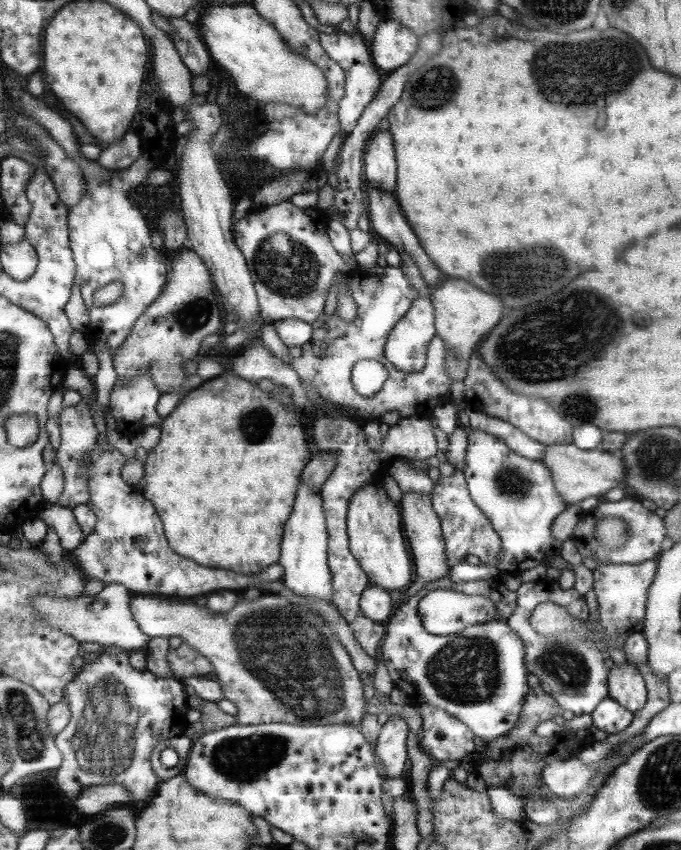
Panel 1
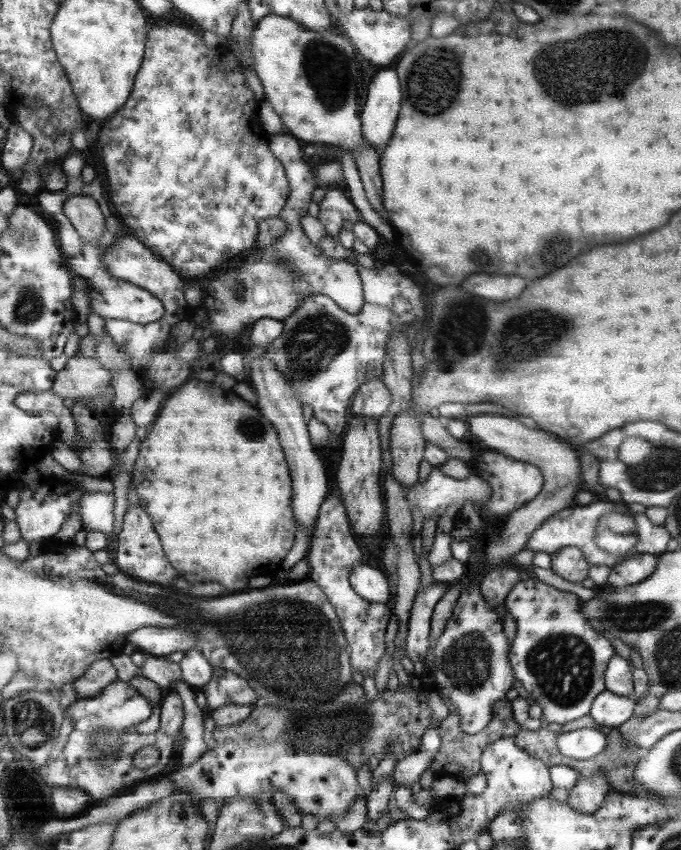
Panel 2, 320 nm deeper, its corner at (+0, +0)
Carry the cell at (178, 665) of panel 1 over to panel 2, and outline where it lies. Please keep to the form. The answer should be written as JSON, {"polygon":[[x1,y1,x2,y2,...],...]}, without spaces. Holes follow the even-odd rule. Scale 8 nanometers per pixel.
{"polygon":[[213,668,213,674,207,685,200,688,207,697,209,709,217,709,227,705,258,706,260,703,256,692,248,682,243,682,234,672]]}

